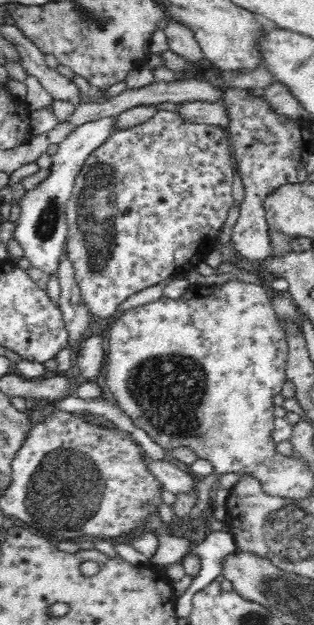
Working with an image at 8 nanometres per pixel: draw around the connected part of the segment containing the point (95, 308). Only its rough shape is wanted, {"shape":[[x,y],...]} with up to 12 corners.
{"shape":[[156,110],[92,150],[67,206],[81,302],[215,249],[235,174],[219,125]]}

